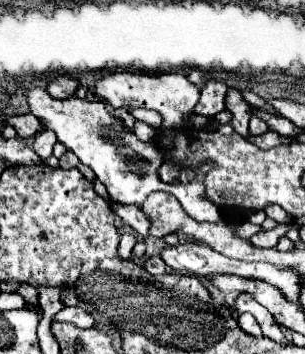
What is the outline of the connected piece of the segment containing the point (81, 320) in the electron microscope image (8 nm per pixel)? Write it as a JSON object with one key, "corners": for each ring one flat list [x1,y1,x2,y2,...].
{"corners":[[63,308,59,314,53,316,53,322,67,322,67,324,75,324,77,328,93,328,93,316,79,310,79,308]]}

